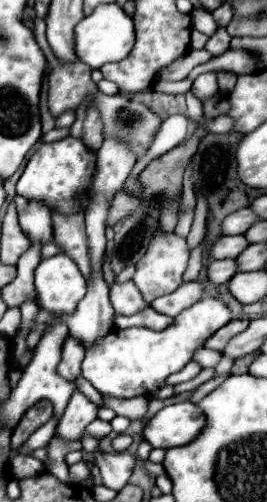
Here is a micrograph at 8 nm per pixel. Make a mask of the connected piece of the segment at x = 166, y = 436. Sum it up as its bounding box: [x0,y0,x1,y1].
[144,401,206,449]

